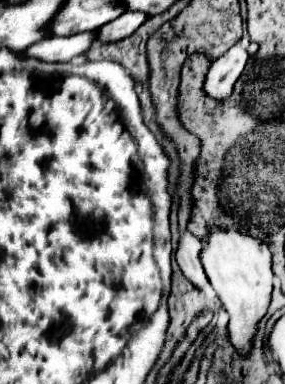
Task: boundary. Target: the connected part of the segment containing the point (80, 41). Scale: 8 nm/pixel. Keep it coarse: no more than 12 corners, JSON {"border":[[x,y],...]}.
{"border":[[95,32],[51,36],[19,56],[71,62],[95,42]]}

